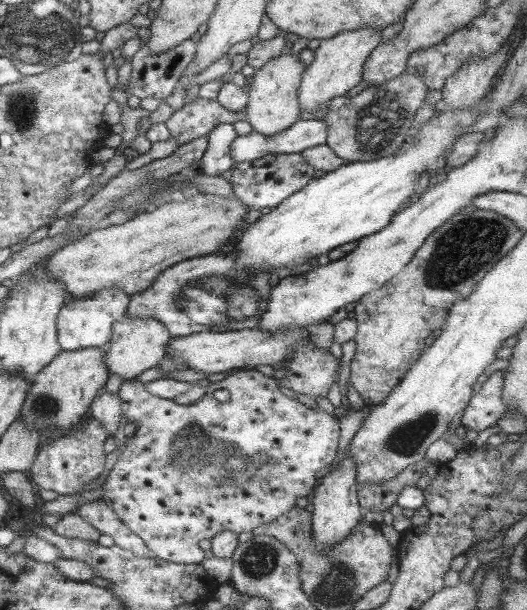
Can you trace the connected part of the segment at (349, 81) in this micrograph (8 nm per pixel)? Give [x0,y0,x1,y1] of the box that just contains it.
[300,28,383,112]

